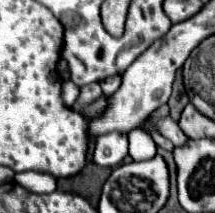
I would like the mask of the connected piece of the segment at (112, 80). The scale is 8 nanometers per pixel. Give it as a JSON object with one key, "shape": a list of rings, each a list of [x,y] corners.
{"shape":[[[115,75],[108,77],[107,79],[100,82],[100,86],[105,95],[109,96],[113,94],[120,87],[122,82],[121,75]]]}

